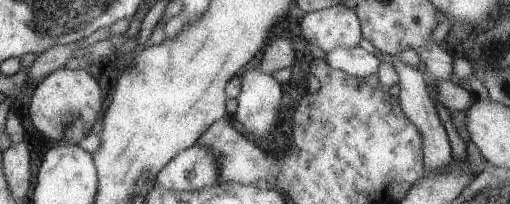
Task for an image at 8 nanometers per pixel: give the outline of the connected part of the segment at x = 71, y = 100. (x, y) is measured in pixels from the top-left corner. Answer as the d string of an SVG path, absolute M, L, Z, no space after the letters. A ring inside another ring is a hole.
M58 69L44 77L29 101L28 115L37 131L58 143L78 144L90 134L102 112L102 91L96 79L82 69Z

